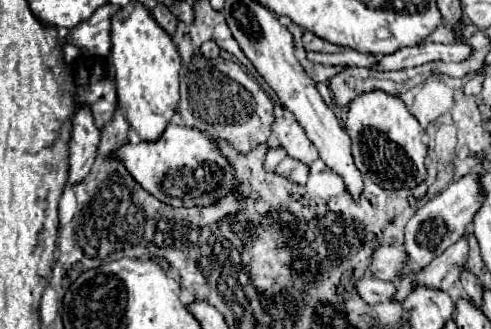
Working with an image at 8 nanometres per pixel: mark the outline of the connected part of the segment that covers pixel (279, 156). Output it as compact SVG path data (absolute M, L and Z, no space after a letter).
M282 146L271 148L268 151L265 160L265 170L269 172L274 171L276 165L278 165L285 157L287 157L287 153Z

